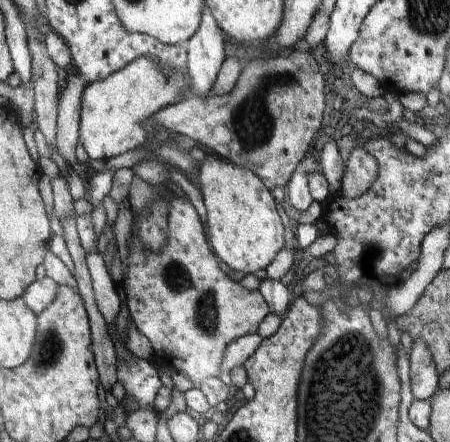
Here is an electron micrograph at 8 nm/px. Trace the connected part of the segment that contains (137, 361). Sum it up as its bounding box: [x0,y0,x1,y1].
[117,352,163,409]

